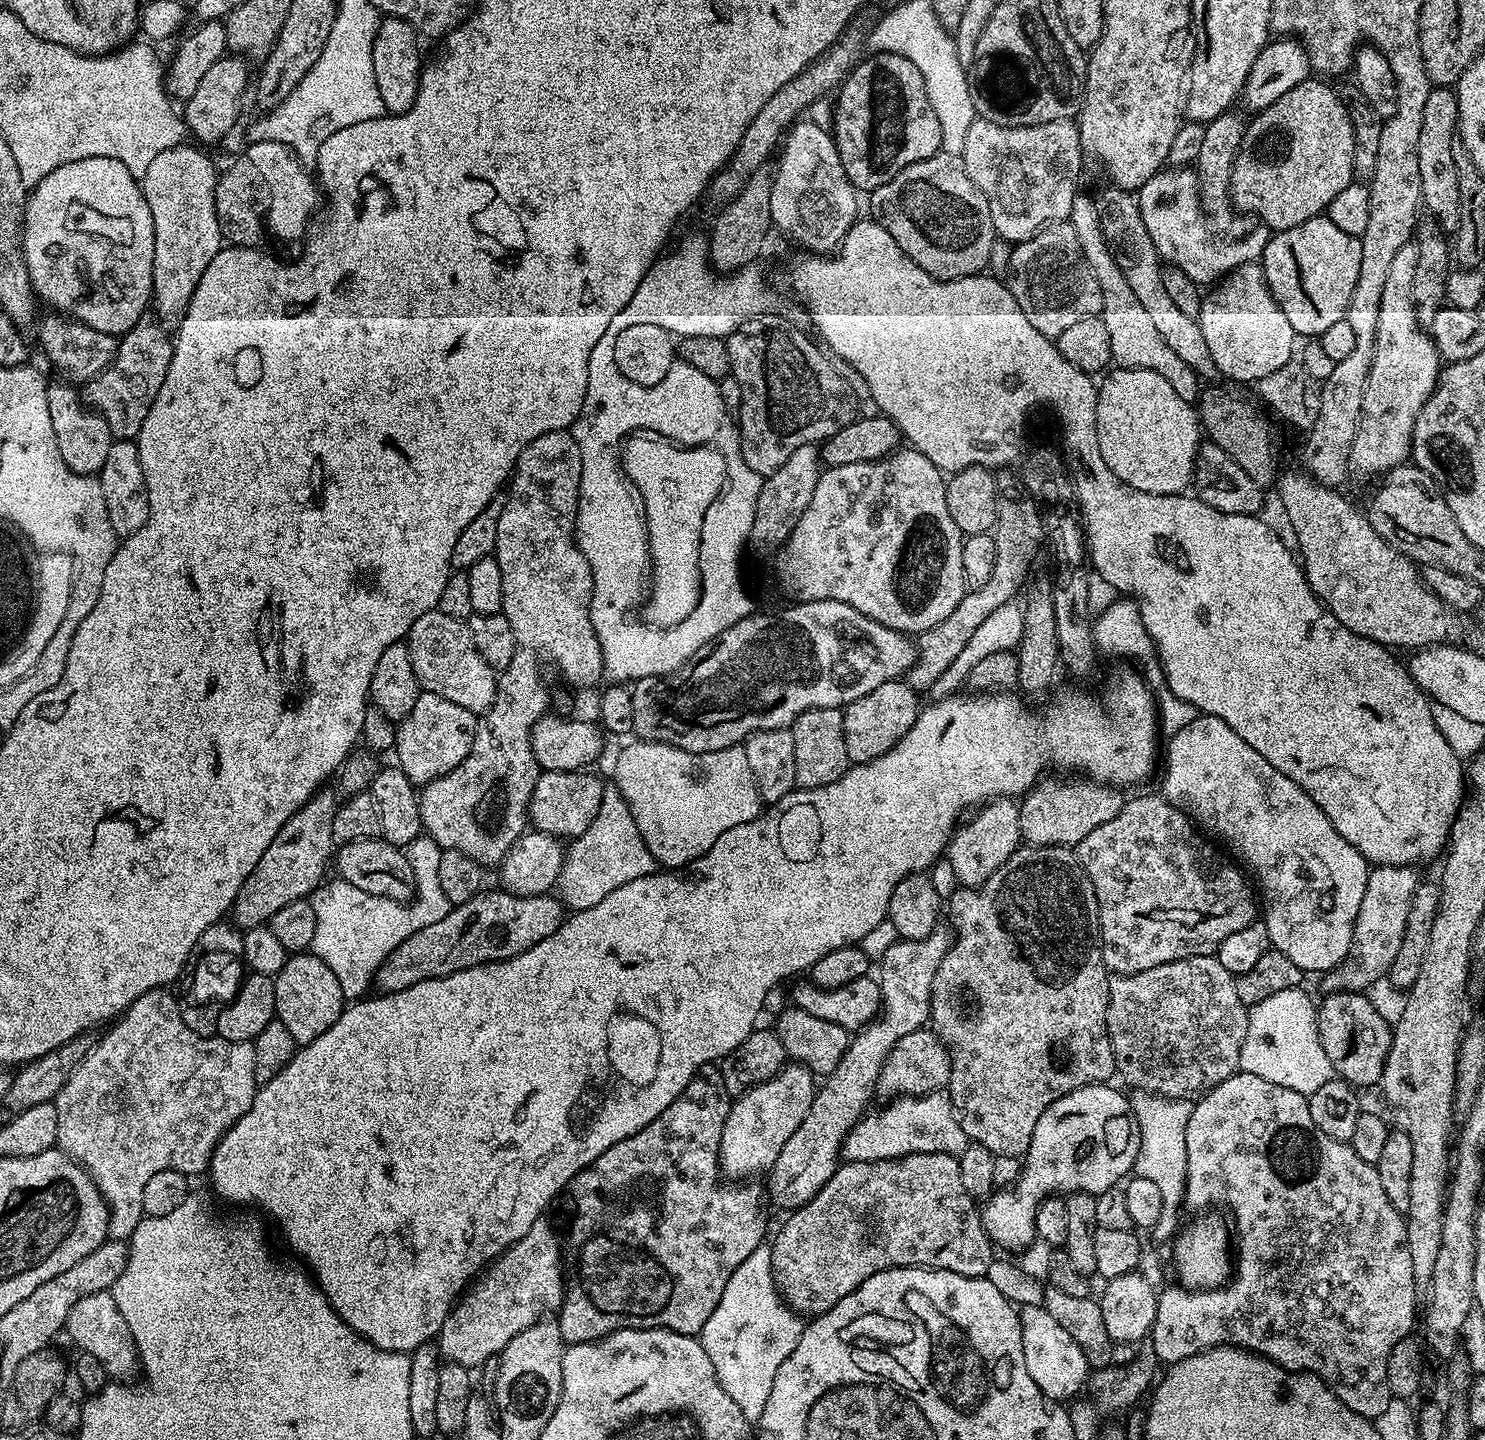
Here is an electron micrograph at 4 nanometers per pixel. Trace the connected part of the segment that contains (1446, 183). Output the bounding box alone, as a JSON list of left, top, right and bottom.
[1414,86,1462,234]

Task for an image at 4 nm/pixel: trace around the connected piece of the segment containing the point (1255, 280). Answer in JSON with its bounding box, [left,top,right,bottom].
[1197,263,1296,384]

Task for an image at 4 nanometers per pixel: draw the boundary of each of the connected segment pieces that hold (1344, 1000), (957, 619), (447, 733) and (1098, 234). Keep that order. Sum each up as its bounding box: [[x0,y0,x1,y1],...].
[[1316,992,1392,1090],[906,496,1045,694],[395,691,477,786],[1067,194,1202,402]]

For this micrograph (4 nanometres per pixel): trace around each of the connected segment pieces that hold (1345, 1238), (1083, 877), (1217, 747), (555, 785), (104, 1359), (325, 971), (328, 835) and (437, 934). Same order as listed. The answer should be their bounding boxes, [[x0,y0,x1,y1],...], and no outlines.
[[1150,1070,1418,1418],[930,846,1116,1157],[1159,714,1370,974],[528,771,605,838],[66,1291,140,1382],[273,951,346,1046],[230,791,338,929],[375,890,566,993]]

